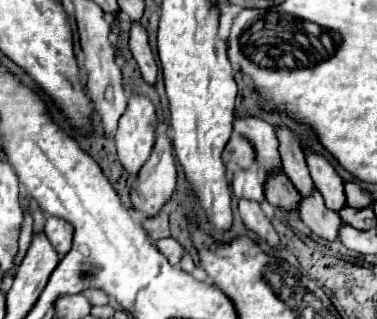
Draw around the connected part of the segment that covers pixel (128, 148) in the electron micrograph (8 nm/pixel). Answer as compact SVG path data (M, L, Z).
M133 97L125 115L119 119L119 129L115 133L119 161L131 177L137 177L137 171L151 155L155 127L157 115L153 103L145 97Z

